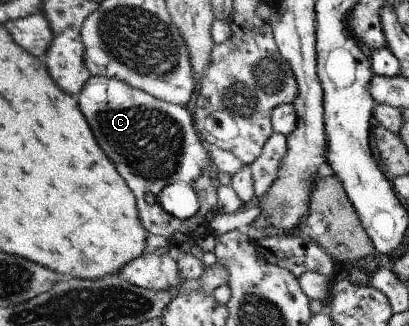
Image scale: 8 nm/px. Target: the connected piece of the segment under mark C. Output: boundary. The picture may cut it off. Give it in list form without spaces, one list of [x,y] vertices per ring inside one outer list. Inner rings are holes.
[[[94,76],[85,90],[79,95],[81,110],[93,129],[93,136],[97,144],[108,156],[108,159],[116,165],[117,172],[127,181],[128,187],[135,193],[137,208],[143,219],[144,227],[149,234],[163,237],[170,247],[179,247],[184,243],[195,243],[200,238],[211,235],[209,223],[215,213],[219,213],[218,192],[215,191],[215,183],[211,179],[211,159],[205,151],[201,139],[197,137],[193,129],[193,119],[183,106],[160,101],[148,92],[130,87],[127,83],[116,78]],[[182,182],[189,185],[197,195],[199,210],[188,219],[178,219],[169,215],[159,204],[161,191],[170,184]]]

